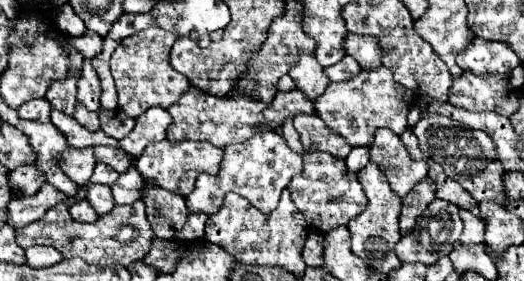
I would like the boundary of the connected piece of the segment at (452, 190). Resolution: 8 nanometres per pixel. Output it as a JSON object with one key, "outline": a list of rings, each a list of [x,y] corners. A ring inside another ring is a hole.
{"outline":[[[429,162],[429,166],[431,166],[429,178],[433,178],[433,182],[437,182],[437,194],[435,196],[441,198],[441,200],[453,202],[455,206],[459,206],[463,210],[469,210],[471,214],[475,214],[477,218],[483,220],[483,216],[479,212],[479,202],[471,194],[465,194],[465,188],[461,188],[457,182],[453,182],[449,176],[445,176],[441,164]]]}

